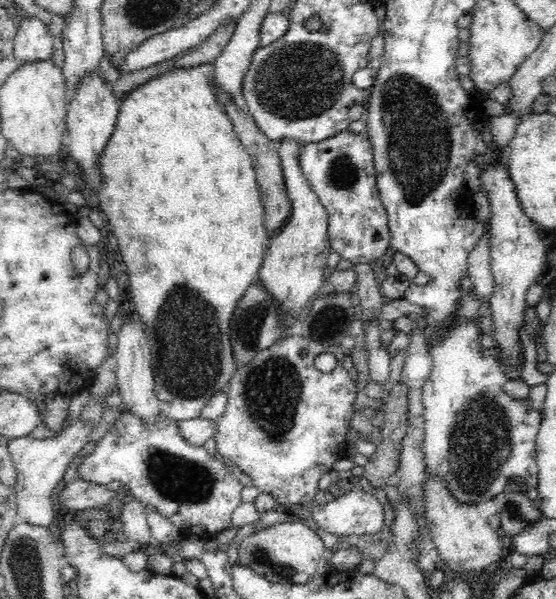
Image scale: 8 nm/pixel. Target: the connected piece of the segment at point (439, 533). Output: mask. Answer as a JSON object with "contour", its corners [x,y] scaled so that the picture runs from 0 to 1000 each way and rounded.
{"contour":[[[768,791],[763,810],[763,861],[773,878],[777,905],[788,917],[793,942],[806,962],[831,957],[871,957],[878,947],[906,932],[906,907],[899,886],[878,875],[878,865],[894,855],[894,843],[881,833],[871,840],[827,840],[813,831],[802,808],[788,791]]]}

